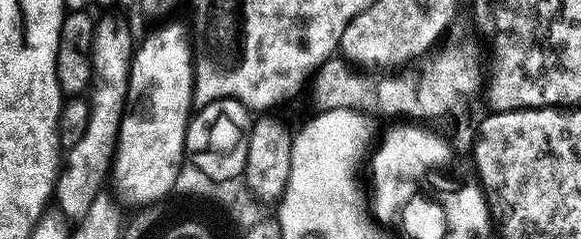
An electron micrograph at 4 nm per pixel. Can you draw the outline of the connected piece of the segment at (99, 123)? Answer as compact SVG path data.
M98 17L95 22L95 29L93 32L93 85L91 87L91 95L93 94L93 98L90 97L88 99L89 107L91 108L91 120L88 121L87 124L87 132L83 134L82 139L79 140L79 144L75 144L74 146L68 147L67 150L67 161L62 165L61 172L57 176L57 189L55 191L55 206L57 202L56 209L60 211L62 215L66 219L72 220L80 220L81 218L87 216L87 212L91 208L91 203L95 201L95 196L99 196L105 189L105 177L109 178L111 174L112 166L115 162L115 151L118 149L118 135L122 132L122 119L125 117L127 113L127 99L129 96L129 66L133 62L133 52L135 49L135 38L132 38L129 35L129 30L124 26L121 22L116 22L113 18L100 18Z

